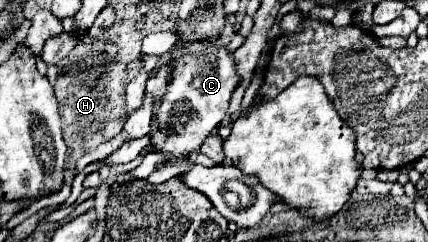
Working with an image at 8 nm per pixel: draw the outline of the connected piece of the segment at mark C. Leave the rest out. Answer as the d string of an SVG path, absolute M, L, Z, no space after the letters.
M214 47L206 53L186 53L172 61L170 83L162 103L150 123L150 143L154 151L182 157L198 151L204 139L226 117L226 109L234 89L238 87L238 71L234 55L226 47Z

